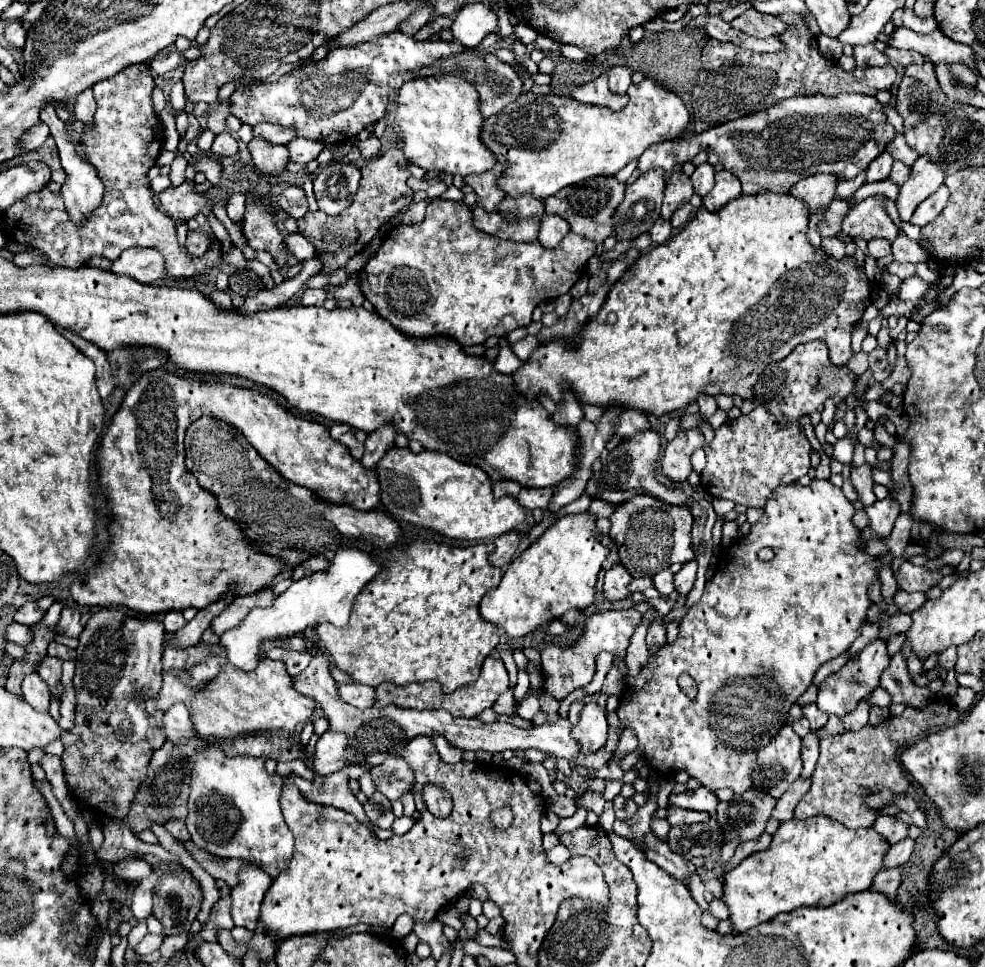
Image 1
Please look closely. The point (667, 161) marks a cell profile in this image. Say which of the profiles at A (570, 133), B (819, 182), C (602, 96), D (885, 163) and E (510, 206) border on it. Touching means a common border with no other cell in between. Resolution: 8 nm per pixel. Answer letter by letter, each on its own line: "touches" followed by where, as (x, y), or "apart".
A: touches (659, 142)
B: touches (811, 175)
C: apart
D: touches (875, 158)
E: apart

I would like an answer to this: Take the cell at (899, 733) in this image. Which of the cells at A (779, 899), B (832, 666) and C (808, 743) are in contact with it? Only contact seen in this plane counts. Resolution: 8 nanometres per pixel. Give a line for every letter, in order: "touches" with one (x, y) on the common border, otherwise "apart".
A: touches (833, 820)
B: apart
C: touches (817, 759)

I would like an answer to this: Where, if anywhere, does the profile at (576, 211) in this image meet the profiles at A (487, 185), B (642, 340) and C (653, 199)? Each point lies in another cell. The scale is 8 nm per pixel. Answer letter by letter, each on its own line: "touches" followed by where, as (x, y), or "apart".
A: apart
B: apart
C: touches (615, 211)

